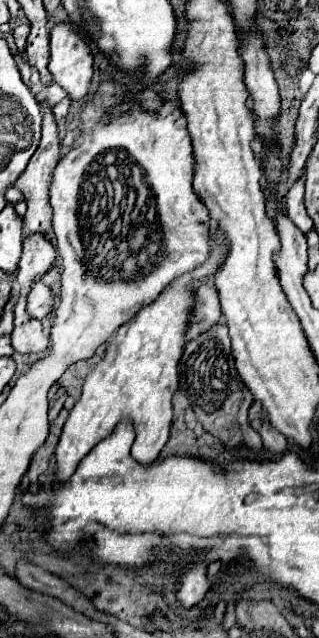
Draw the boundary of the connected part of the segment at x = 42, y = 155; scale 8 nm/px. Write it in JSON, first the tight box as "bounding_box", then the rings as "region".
{"bounding_box":[16,101,60,235],"region":[[[46,101],[40,103],[40,107],[42,107],[42,113],[44,113],[42,141],[40,141],[36,153],[32,155],[24,175],[16,181],[16,187],[28,199],[28,211],[26,211],[26,217],[24,217],[24,235],[28,235],[28,231],[44,231],[44,233],[52,231],[52,207],[48,203],[48,183],[50,183],[52,169],[56,167],[56,163],[60,159],[60,139],[58,139],[58,127],[56,127],[56,121],[54,121],[54,115],[52,115],[52,107]]]}

